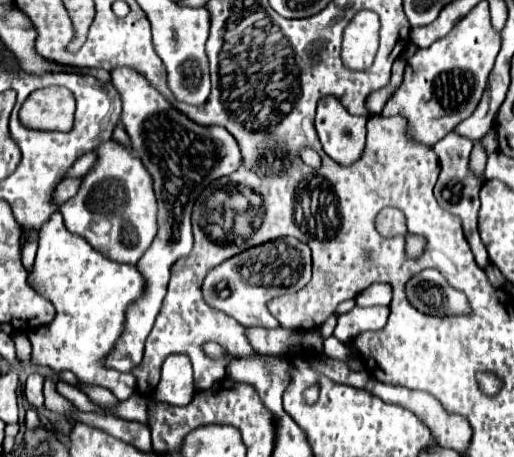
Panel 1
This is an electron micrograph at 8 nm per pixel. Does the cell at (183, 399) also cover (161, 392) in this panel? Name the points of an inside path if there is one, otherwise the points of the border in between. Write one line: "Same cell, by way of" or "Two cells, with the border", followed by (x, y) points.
Same cell, by way of (172, 399)

